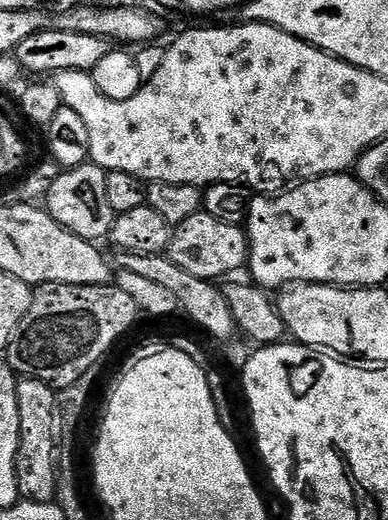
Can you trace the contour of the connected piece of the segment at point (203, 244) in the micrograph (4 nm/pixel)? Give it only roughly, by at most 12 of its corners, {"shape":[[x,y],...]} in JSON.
{"shape":[[204,212],[171,236],[169,259],[205,282],[249,260],[249,235]]}

